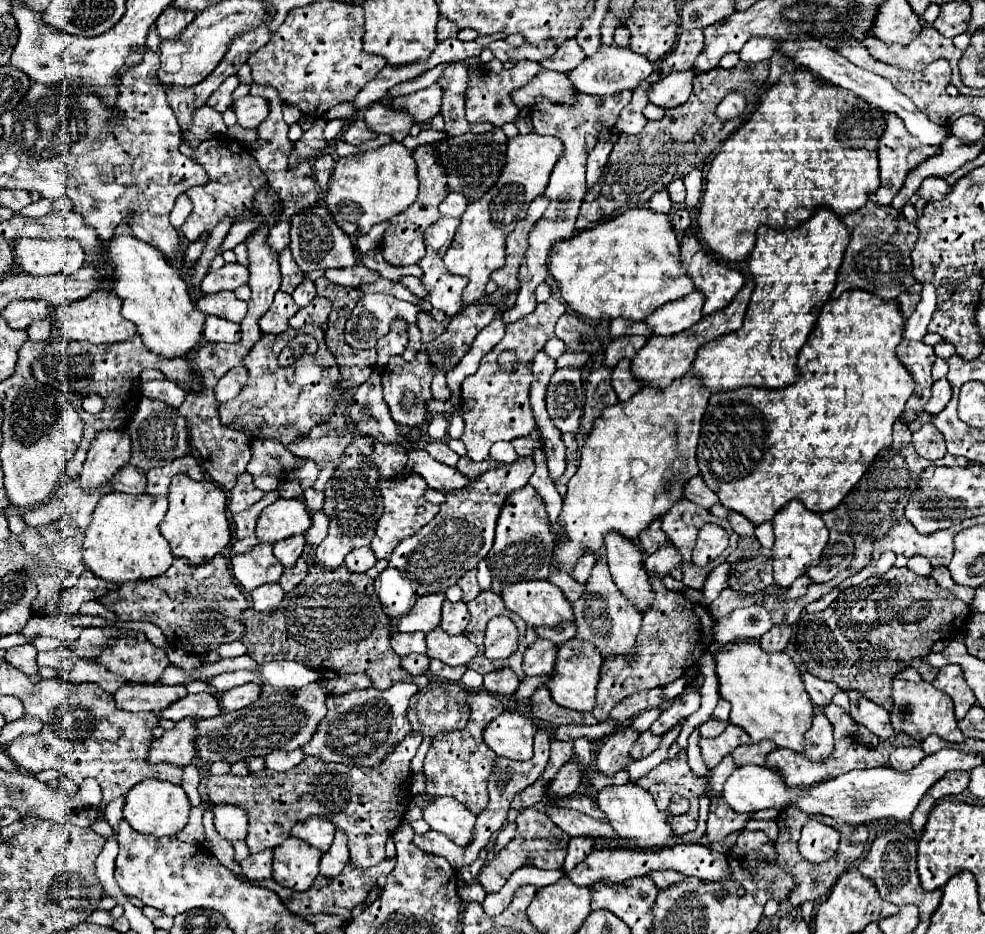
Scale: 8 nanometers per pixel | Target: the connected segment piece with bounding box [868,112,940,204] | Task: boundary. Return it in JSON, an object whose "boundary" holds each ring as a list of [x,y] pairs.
{"boundary":[[[882,112],[884,116],[884,132],[878,140],[878,162],[880,162],[880,188],[872,194],[868,194],[868,198],[876,204],[890,204],[896,190],[900,190],[900,186],[904,184],[904,174],[908,174],[908,170],[912,170],[912,166],[918,166],[924,158],[930,158],[932,154],[936,154],[936,150],[940,150],[938,146],[924,146],[918,144],[914,146],[914,136],[906,130],[904,122],[890,112]]]}

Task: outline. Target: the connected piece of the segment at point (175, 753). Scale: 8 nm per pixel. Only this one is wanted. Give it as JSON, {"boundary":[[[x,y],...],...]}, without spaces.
{"boundary":[[[184,718],[176,722],[176,726],[170,732],[164,732],[162,738],[156,738],[152,742],[152,750],[148,754],[148,760],[152,764],[156,762],[170,762],[176,766],[186,766],[196,756],[196,724],[200,718]]]}

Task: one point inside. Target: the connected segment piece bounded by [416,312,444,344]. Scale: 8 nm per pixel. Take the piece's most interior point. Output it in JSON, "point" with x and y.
{"point":[429,328]}

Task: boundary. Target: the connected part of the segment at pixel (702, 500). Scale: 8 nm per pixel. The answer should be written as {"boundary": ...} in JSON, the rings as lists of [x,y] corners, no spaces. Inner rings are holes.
{"boundary":[[[700,476],[692,478],[692,482],[688,482],[686,490],[684,490],[684,498],[692,500],[694,504],[700,504],[704,508],[712,508],[714,504],[718,504],[720,500],[716,498],[716,494],[704,484],[704,480]]]}

